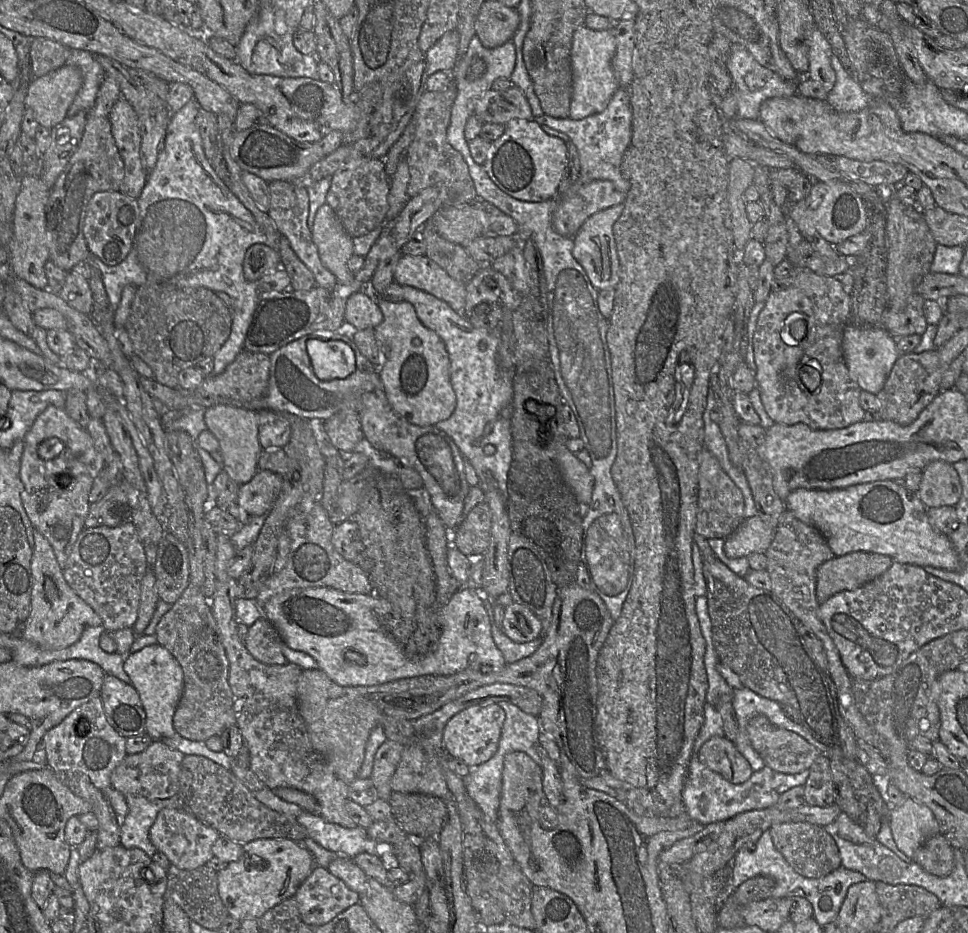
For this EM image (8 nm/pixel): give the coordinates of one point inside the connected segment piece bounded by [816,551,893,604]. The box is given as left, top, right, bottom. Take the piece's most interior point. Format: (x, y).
(851, 571)

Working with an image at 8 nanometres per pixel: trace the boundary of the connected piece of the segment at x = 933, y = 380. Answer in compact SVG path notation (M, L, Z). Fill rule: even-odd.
M938 348L902 355L893 365L883 389L877 394L881 402L878 413L884 420L894 421L902 426L910 425L940 391Z

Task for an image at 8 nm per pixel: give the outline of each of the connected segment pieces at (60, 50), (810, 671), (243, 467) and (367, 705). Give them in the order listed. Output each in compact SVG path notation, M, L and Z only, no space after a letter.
M44 37L34 38L30 43L29 58L32 79L44 76L66 65L69 47Z
M701 552L703 558L703 574L707 585L707 606L708 606L708 613L711 619L712 624L712 642L715 650L717 651L718 657L720 662L728 666L735 674L738 675L740 678L741 683L744 687L749 688L750 690L754 691L755 693L766 697L768 699L774 700L778 702L785 713L786 716L791 718L797 724L803 726L804 728L808 729L808 732L813 735L814 737L814 746L824 755L830 758L830 760L836 760L837 762L841 763L841 771L844 775L851 781L853 785L854 795L856 798L860 800L861 805L869 805L876 810L879 814L882 821L887 821L891 806L883 799L881 796L875 781L874 776L869 773L869 771L857 760L857 759L848 759L844 756L842 740L840 736L840 730L843 725L842 718L840 717L840 712L838 708L838 699L837 699L837 691L836 687L829 676L827 670L827 660L826 660L826 667L823 670L819 663L817 662L816 658L813 656L812 652L806 646L804 642L805 637L805 630L809 632L809 628L806 627L793 612L771 591L771 590L764 590L759 589L751 584L749 584L744 577L740 577L731 571L726 565L724 565L716 556L707 556Z
M217 404L206 408L204 421L207 430L219 441L218 451L222 457L222 469L239 486L249 482L259 470L258 457L263 450L258 437L257 411Z
M302 670L297 680L297 702L312 746L329 763L336 776L349 785L358 777L366 744L374 727L387 719L415 720L433 713L446 703L493 681L479 679L479 671L453 675L417 675L375 686L341 686L322 670Z

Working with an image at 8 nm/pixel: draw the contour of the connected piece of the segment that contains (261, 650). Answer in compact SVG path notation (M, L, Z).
M265 617L249 626L243 642L249 653L259 662L270 665L283 665L288 662L282 653L283 640L279 632Z

